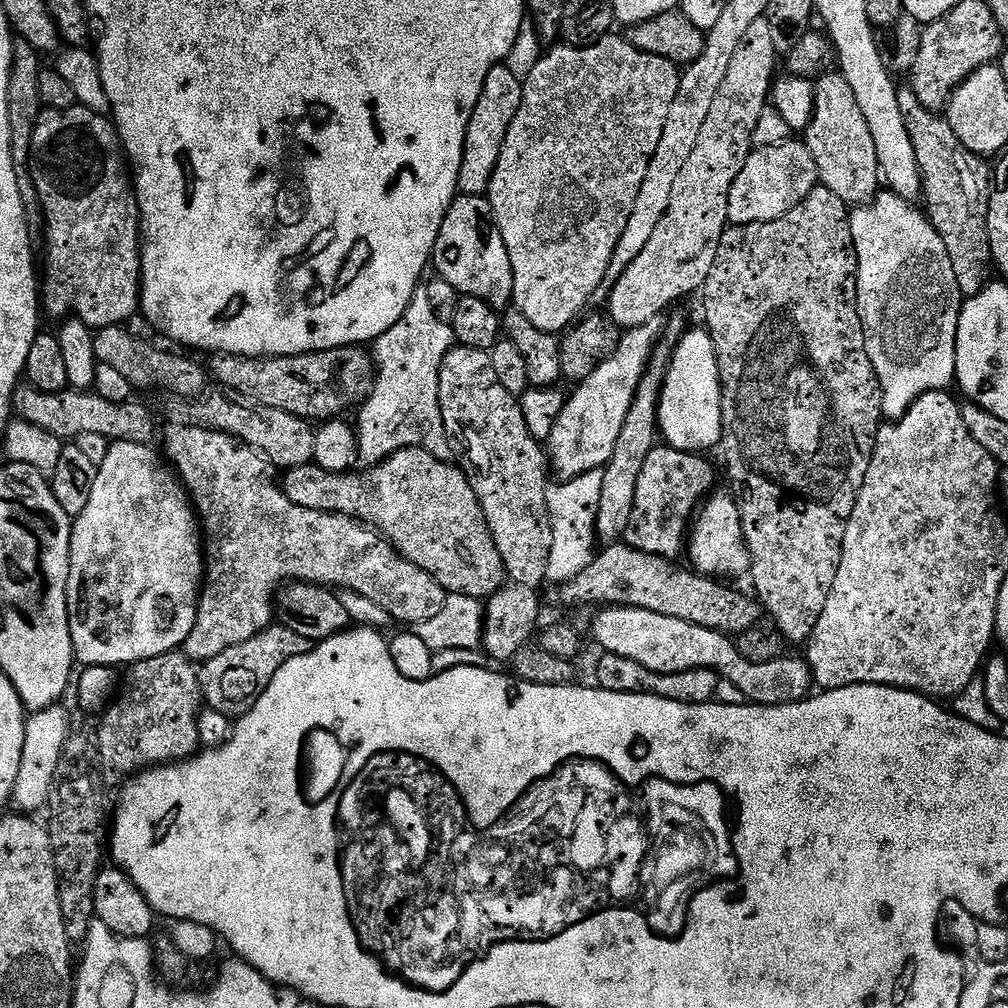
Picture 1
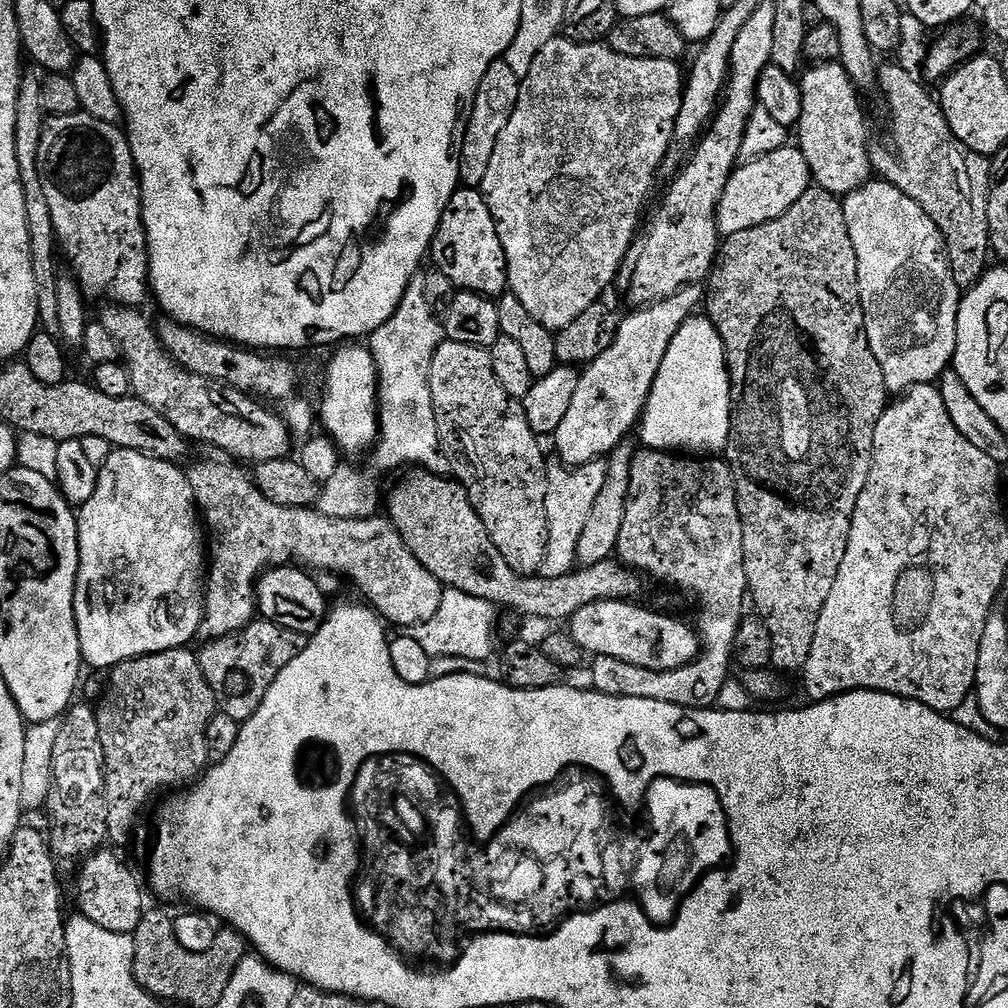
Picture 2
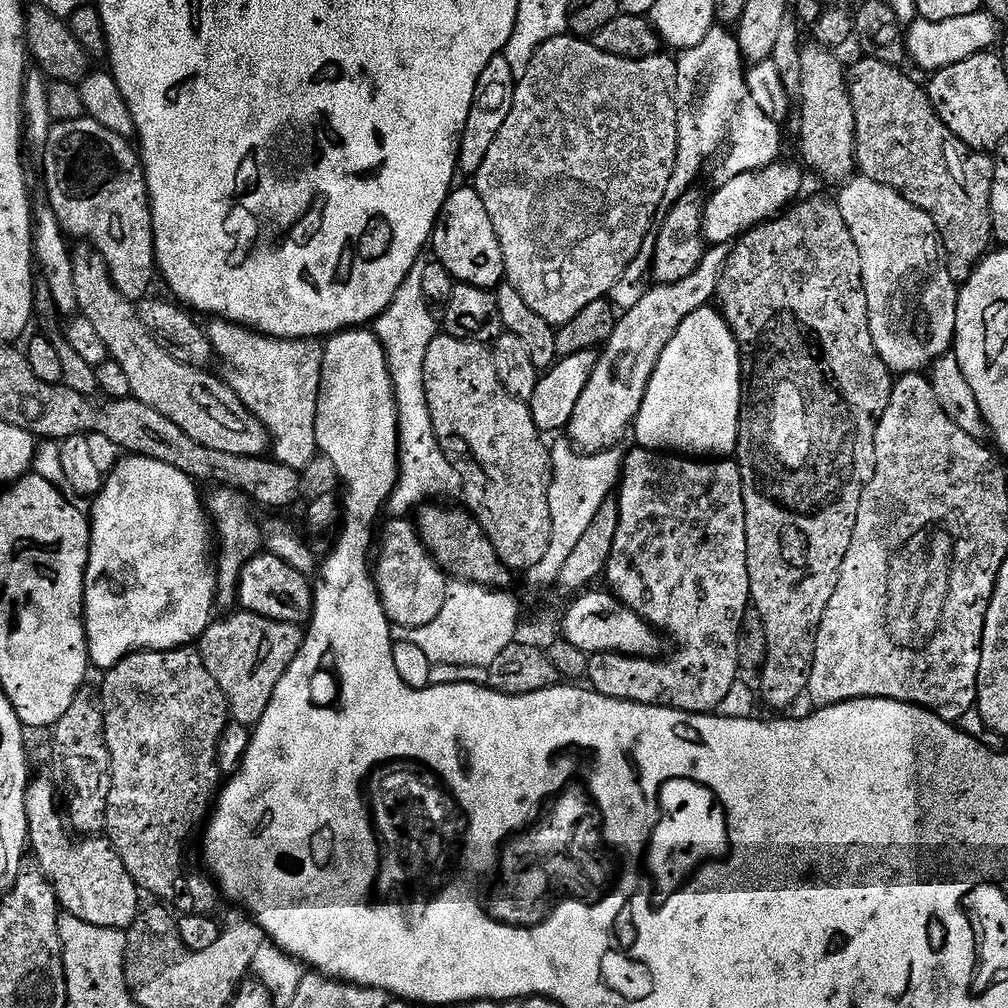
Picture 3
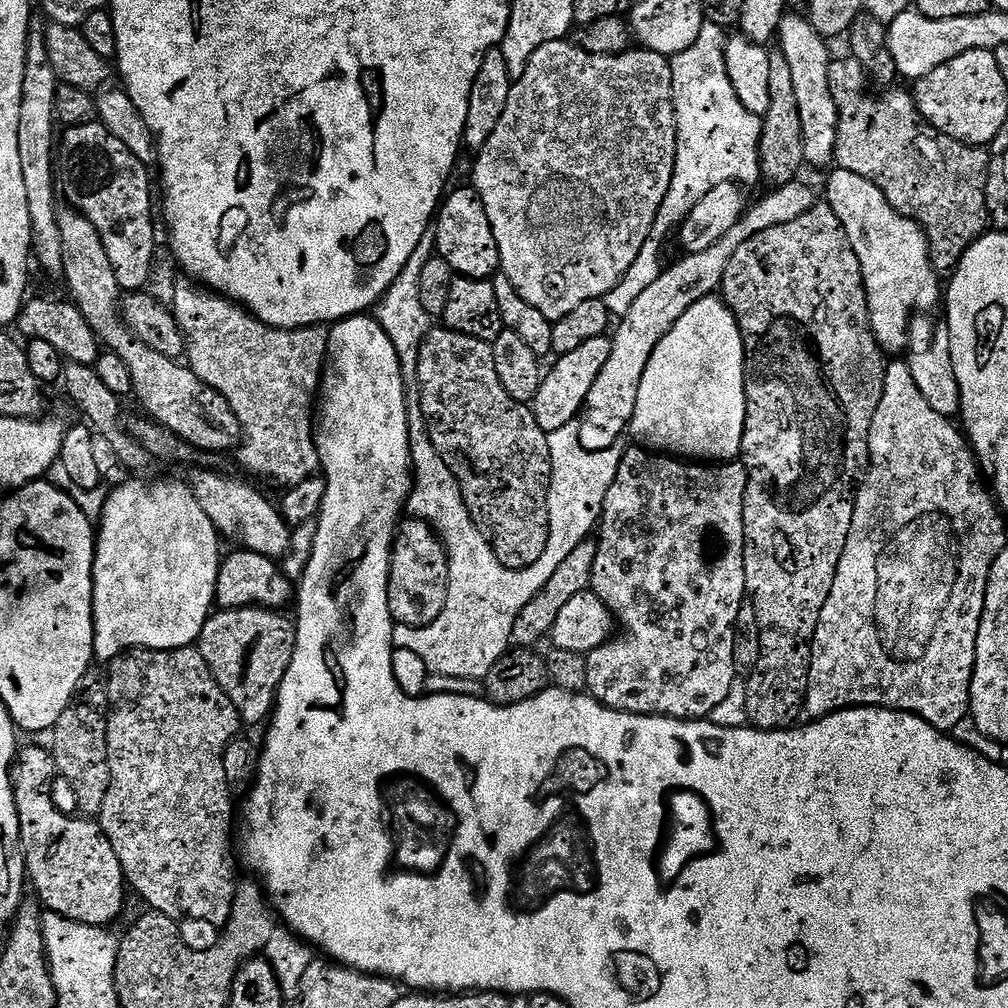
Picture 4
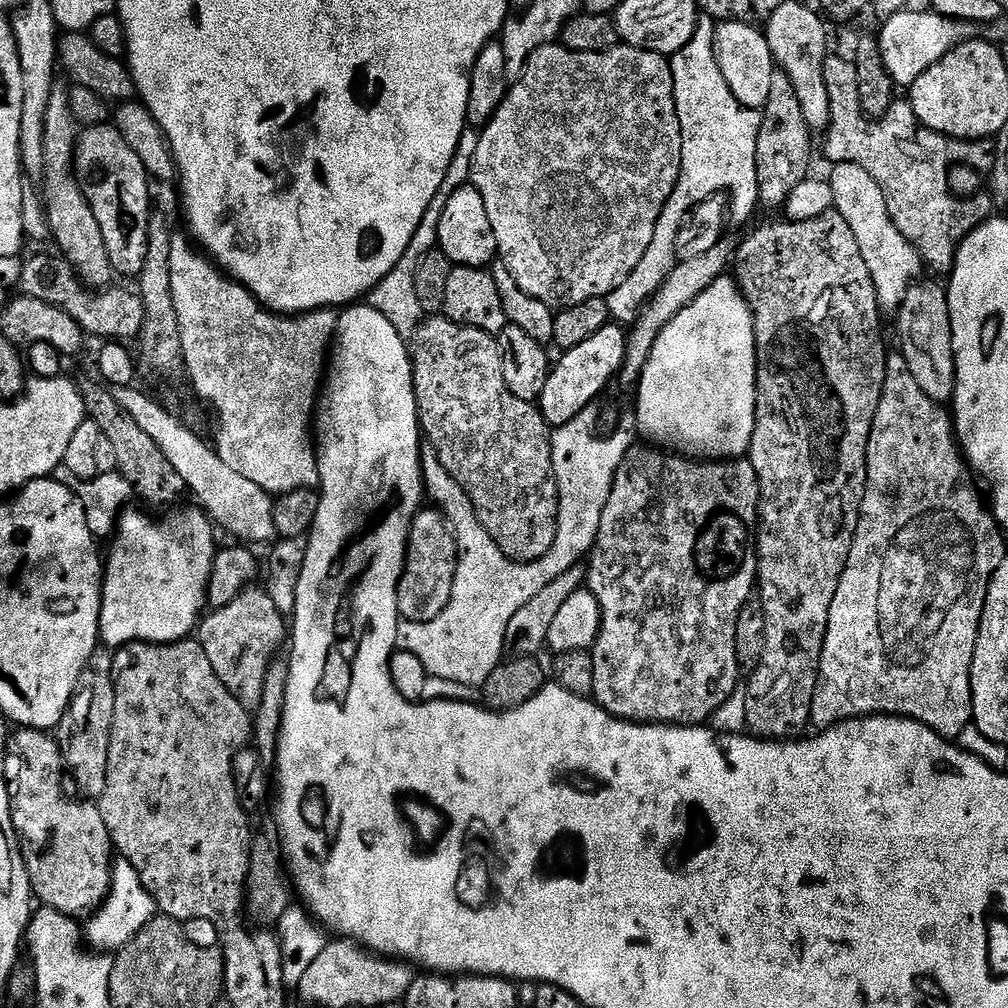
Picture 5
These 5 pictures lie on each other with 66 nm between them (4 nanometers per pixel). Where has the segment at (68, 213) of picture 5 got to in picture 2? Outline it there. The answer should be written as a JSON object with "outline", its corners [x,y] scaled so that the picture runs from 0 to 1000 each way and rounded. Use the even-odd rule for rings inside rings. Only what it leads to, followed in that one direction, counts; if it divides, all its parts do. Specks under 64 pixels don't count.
{"outline":[[[118,304],[104,305],[104,310],[97,313],[97,320],[113,337],[116,348],[127,366],[130,375],[130,390],[144,399],[145,403],[152,404],[157,411],[183,435],[188,438],[200,438],[212,442],[227,453],[246,460],[259,460],[264,457],[283,455],[289,448],[288,442],[292,440],[286,422],[279,412],[274,412],[263,405],[261,400],[247,393],[243,389],[233,388],[226,382],[215,381],[214,378],[200,375],[180,365],[165,348],[155,334],[154,324],[142,313],[142,309],[134,306],[120,306]]]}

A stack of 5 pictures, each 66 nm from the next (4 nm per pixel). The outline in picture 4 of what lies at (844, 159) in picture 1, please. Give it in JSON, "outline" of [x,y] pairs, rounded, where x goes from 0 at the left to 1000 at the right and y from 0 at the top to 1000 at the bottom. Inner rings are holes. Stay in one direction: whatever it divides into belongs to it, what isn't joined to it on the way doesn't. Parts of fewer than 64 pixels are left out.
{"outline":[[[794,14],[779,15],[778,21],[774,23],[773,40],[773,51],[778,52],[780,56],[788,79],[788,89],[791,90],[796,137],[799,139],[798,158],[803,164],[817,167],[828,160],[833,120],[827,93],[823,91],[823,65],[827,59],[826,53],[821,53],[822,45],[817,37],[813,36],[805,22]]]}

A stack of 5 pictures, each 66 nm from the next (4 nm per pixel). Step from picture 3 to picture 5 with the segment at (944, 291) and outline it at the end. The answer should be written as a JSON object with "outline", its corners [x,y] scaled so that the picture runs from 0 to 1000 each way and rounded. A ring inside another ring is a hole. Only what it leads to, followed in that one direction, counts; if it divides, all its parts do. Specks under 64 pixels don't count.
{"outline":[[[850,163],[824,164],[823,182],[826,187],[827,209],[835,212],[839,224],[847,228],[847,240],[851,240],[851,248],[855,248],[855,256],[859,260],[859,268],[863,268],[865,283],[869,289],[869,300],[877,312],[885,312],[892,307],[901,286],[914,277],[915,263],[913,253],[907,244],[887,224],[879,200],[875,196],[875,188],[871,188],[871,181],[855,169]]]}

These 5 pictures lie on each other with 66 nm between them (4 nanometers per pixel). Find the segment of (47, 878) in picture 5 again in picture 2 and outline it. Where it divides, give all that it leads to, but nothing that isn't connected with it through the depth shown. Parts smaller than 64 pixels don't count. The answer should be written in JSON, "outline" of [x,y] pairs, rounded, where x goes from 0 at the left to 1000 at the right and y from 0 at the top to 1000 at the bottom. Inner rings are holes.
{"outline":[[[100,843],[87,850],[78,858],[79,870],[75,873],[75,897],[78,908],[89,911],[93,919],[109,923],[113,927],[130,929],[141,915],[145,898],[143,885],[135,874],[135,869],[108,843]]]}

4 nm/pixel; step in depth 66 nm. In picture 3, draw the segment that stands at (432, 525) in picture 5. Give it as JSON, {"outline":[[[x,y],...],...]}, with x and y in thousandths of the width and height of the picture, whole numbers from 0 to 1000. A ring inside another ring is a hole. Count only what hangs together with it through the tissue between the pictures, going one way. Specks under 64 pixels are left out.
{"outline":[[[385,514],[375,528],[375,543],[371,548],[373,588],[385,611],[386,620],[398,623],[423,621],[435,613],[442,597],[445,572],[433,561],[433,556],[417,537],[410,517],[405,514]]]}

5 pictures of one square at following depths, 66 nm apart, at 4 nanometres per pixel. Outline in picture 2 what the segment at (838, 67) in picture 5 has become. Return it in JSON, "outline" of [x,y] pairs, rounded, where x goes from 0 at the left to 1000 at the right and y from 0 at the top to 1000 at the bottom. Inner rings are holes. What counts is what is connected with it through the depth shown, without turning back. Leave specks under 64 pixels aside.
{"outline":[[[893,63],[872,64],[871,79],[873,75],[873,91],[881,95],[881,119],[885,122],[885,143],[889,146],[889,155],[885,151],[868,152],[865,155],[865,166],[882,183],[895,188],[931,224],[940,249],[940,262],[946,272],[946,280],[954,288],[964,286],[972,279],[981,265],[982,247],[982,220],[980,219],[980,191],[984,189],[985,164],[981,156],[962,149],[954,141],[946,137],[942,125],[938,121],[937,111],[934,109],[930,96],[925,95],[916,87],[918,84],[905,71],[900,71]]]}

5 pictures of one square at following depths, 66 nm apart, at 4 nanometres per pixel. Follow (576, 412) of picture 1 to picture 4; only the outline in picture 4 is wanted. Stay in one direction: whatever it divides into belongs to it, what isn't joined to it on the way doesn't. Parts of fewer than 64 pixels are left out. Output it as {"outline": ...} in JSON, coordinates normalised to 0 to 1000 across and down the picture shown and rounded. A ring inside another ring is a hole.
{"outline":[[[796,179],[769,186],[766,190],[747,205],[741,205],[727,227],[718,232],[708,244],[678,253],[677,258],[651,275],[628,298],[611,325],[611,333],[606,334],[605,356],[601,363],[597,363],[589,383],[585,383],[583,397],[579,400],[579,408],[573,417],[575,438],[577,442],[581,442],[581,446],[596,448],[616,439],[615,432],[624,428],[629,403],[633,403],[633,383],[637,383],[637,371],[641,371],[641,363],[653,339],[657,339],[657,335],[665,331],[665,327],[685,304],[707,293],[715,285],[720,264],[727,258],[733,245],[758,228],[792,218],[812,200],[809,190],[796,182]]]}

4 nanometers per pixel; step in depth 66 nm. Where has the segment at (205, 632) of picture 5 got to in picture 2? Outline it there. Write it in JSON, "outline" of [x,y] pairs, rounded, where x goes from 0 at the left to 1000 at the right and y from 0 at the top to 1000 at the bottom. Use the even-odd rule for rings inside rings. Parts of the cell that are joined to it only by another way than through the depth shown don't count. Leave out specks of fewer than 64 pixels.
{"outline":[[[261,613],[251,615],[233,631],[205,636],[196,650],[200,669],[214,689],[217,705],[239,716],[247,714],[256,704],[260,692],[264,692],[264,685],[268,685],[272,673],[276,673],[276,669],[280,669],[296,649],[300,649],[303,638],[304,633],[300,629]]]}

